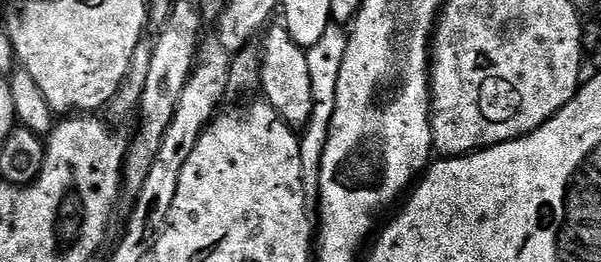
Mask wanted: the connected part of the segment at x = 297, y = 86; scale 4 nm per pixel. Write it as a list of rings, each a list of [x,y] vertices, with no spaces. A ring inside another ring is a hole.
[[[271,25],[266,28],[261,50],[261,62],[257,76],[258,86],[263,86],[262,98],[287,124],[296,129],[306,128],[313,113],[313,81],[309,78],[309,61],[304,47],[289,37],[287,28]]]

